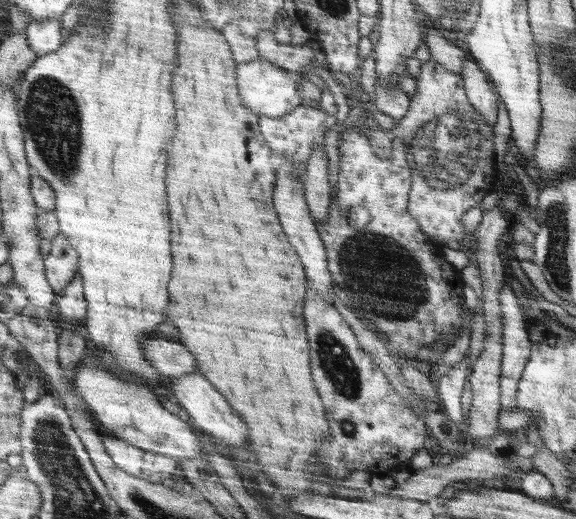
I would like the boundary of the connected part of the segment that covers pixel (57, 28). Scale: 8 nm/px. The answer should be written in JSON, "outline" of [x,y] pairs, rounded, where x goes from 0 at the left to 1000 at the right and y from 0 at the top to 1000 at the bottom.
{"outline":[[[104,35],[54,42],[47,60],[52,87],[69,110],[101,98],[115,83],[116,62]]]}

